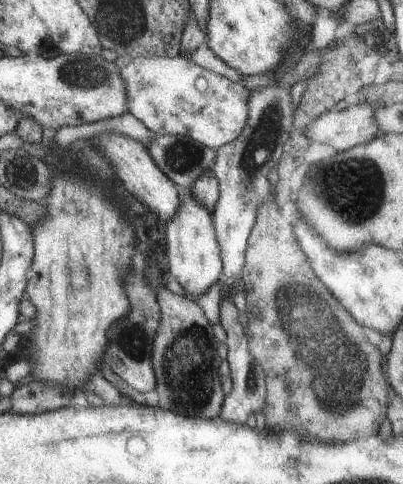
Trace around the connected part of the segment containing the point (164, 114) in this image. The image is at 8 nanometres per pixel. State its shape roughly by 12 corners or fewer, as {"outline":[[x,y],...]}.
{"outline":[[118,56],[128,111],[216,151],[249,90],[188,58]]}

